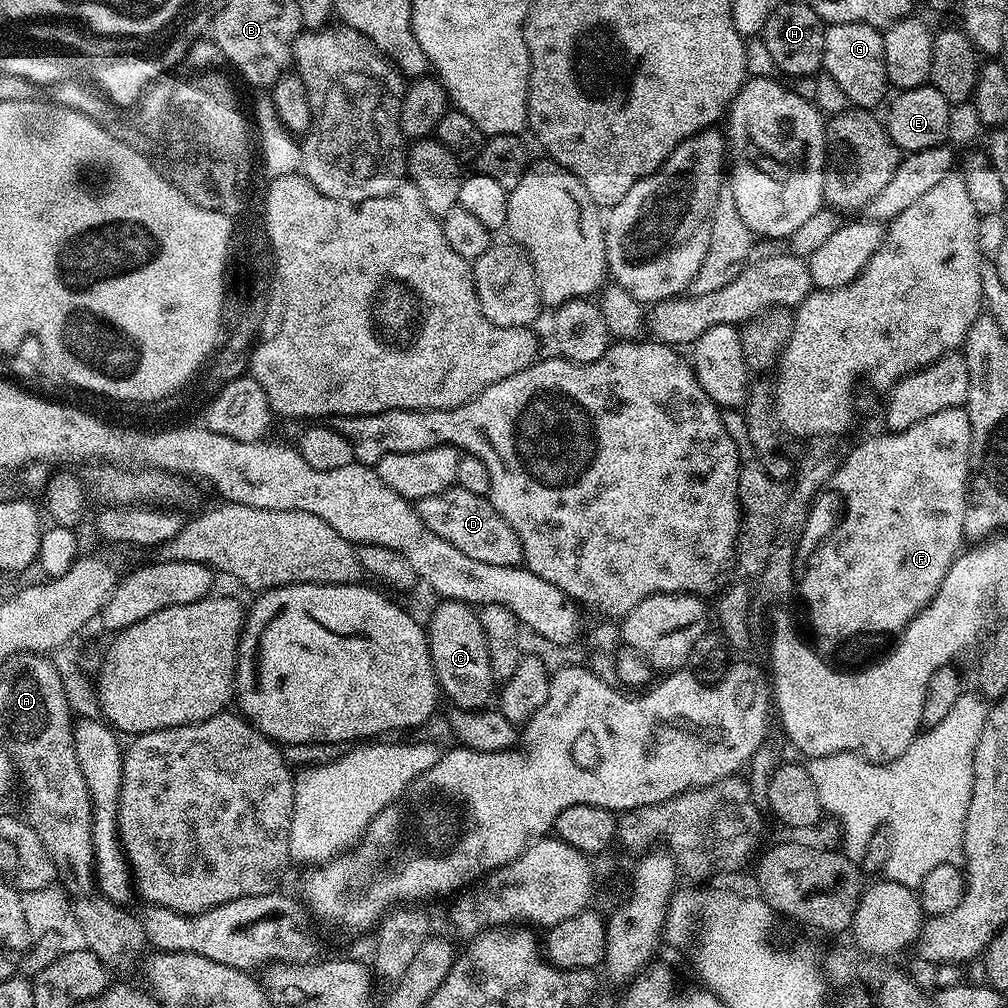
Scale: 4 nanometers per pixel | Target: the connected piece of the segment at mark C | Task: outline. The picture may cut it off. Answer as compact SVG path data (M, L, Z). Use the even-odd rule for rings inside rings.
M441 599L439 603L432 617L426 620L426 631L430 658L441 693L446 700L448 696L447 703L453 708L487 708L491 701L488 699L494 696L494 681L490 670L490 650L486 650L486 634L477 609L471 604L463 604L461 600Z

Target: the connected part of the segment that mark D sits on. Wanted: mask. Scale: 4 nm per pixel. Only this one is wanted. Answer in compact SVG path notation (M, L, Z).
M453 486L430 498L415 501L415 506L418 518L422 518L431 532L438 534L438 538L446 538L450 546L458 546L462 554L477 562L490 562L490 566L517 566L524 559L518 534L514 534L510 522L494 510L487 496L470 494L470 490Z

